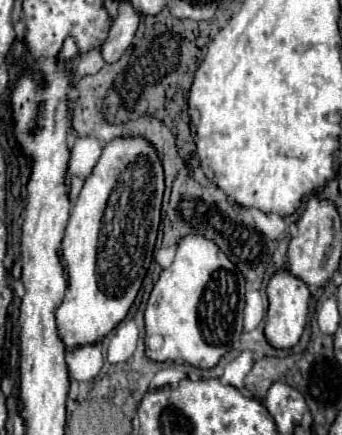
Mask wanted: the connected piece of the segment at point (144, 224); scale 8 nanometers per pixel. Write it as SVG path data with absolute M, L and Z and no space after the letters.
M114 139L102 149L102 155L86 179L66 227L62 241L62 261L68 275L68 287L62 305L56 311L58 335L66 347L72 351L82 345L100 343L130 311L146 269L152 261L152 251L156 243L156 233L160 225L160 205L164 193L164 169L154 151L154 147L142 139Z

